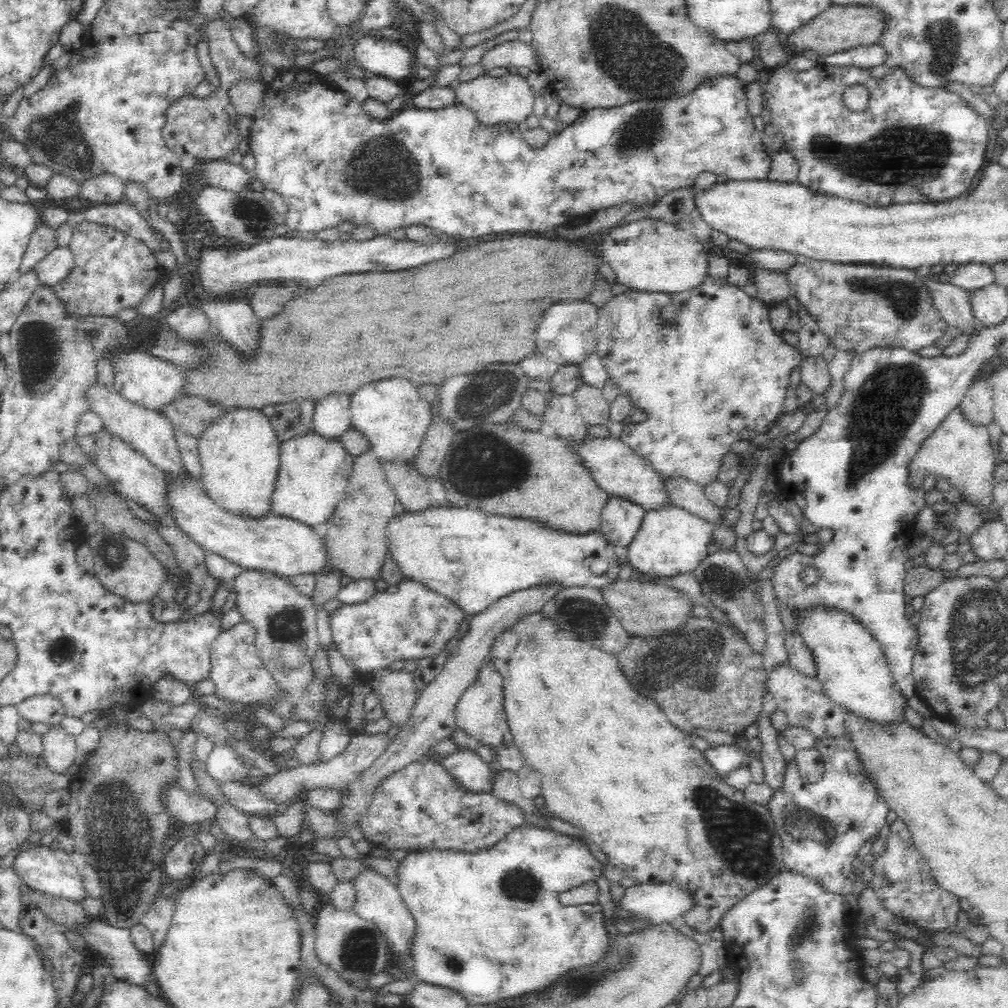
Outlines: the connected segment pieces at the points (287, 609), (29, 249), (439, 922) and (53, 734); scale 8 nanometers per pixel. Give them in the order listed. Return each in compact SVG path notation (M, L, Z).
M246 569L233 582L238 589L238 602L243 618L252 619L256 625L256 646L258 647L258 655L268 668L268 671L273 674L274 679L280 685L280 694L292 694L302 690L306 686L307 680L313 674L311 662L316 653L318 640L318 624L316 623L316 609L310 602L306 594L298 591L296 587L284 581L282 578L271 576L268 571L258 569Z
M39 222L33 231L17 268L23 274L30 271L43 256L46 256L46 253L57 247L55 229Z
M527 821L512 825L494 844L483 849L469 851L458 849L443 849L438 847L418 847L406 854L404 858L395 861L394 883L401 899L404 901L410 916L414 921L413 931L407 943L408 964L410 970L424 981L434 986L448 987L462 993L472 1004L486 1004L503 998L516 996L522 992L536 990L550 982L558 972L564 972L570 966L595 961L608 942L608 932L604 927L604 916L601 905L596 903L564 906L558 901L558 895L574 886L579 886L588 880L595 880L602 874L602 864L592 855L587 845L580 838L558 832L548 826L536 826Z
M52 726L43 739L43 756L46 766L58 776L70 775L76 758L75 738L67 736L58 726Z

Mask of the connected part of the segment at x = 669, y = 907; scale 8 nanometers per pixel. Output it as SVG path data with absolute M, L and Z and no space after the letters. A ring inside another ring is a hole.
M639 883L626 886L620 896L620 908L636 918L656 924L662 921L679 921L680 914L690 907L686 890L668 883Z

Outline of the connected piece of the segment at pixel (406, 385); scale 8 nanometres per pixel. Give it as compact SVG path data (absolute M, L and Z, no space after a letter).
M384 378L360 386L352 392L349 411L352 427L370 438L377 457L401 460L410 460L416 454L418 443L424 438L433 418L430 403L420 398L418 387L402 378Z

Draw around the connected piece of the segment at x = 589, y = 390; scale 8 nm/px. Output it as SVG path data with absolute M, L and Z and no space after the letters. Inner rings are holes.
M582 384L574 392L580 414L586 424L606 426L610 421L610 403L597 388Z

